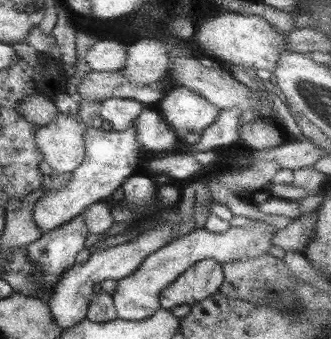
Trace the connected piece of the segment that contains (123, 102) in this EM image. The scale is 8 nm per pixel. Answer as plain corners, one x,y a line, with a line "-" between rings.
107,98
101,102
98,116
111,125
111,131
124,132
134,126
145,104
129,98

